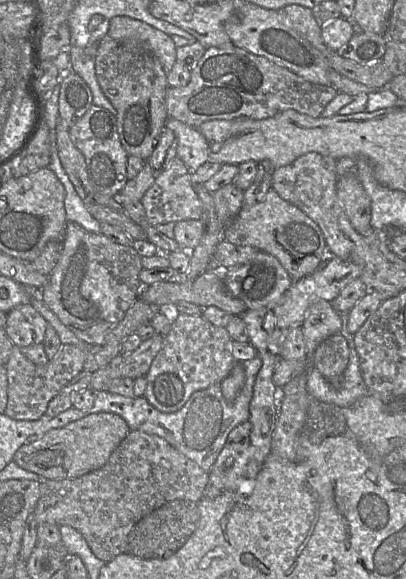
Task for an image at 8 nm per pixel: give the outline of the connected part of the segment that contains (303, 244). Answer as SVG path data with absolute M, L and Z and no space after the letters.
M272 188L262 202L252 207L242 207L236 218L224 228L224 239L274 256L293 281L313 274L328 256L328 247L319 226Z

